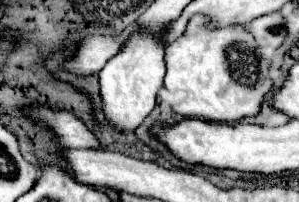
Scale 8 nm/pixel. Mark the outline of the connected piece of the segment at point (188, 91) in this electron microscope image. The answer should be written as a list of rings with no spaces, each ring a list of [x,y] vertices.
[[[194,16],[186,34],[172,42],[164,54],[164,88],[180,94],[180,102],[172,104],[172,110],[180,116],[196,116],[210,122],[230,122],[258,114],[264,96],[274,86],[270,74],[260,70],[254,48],[254,40],[242,26],[210,30],[202,16]]]

